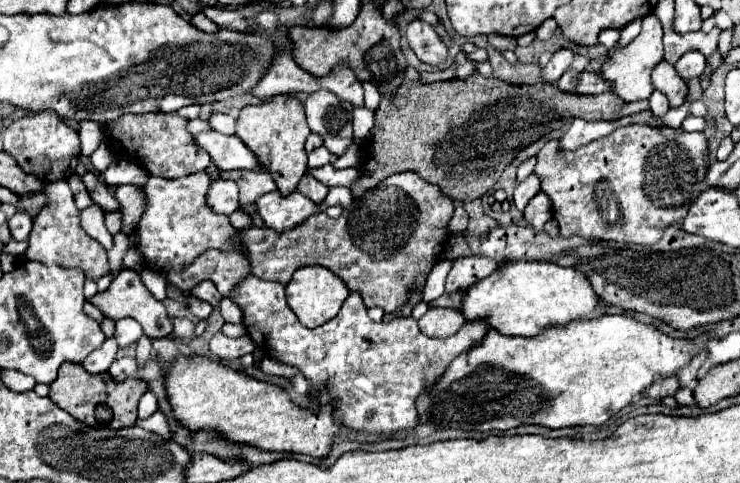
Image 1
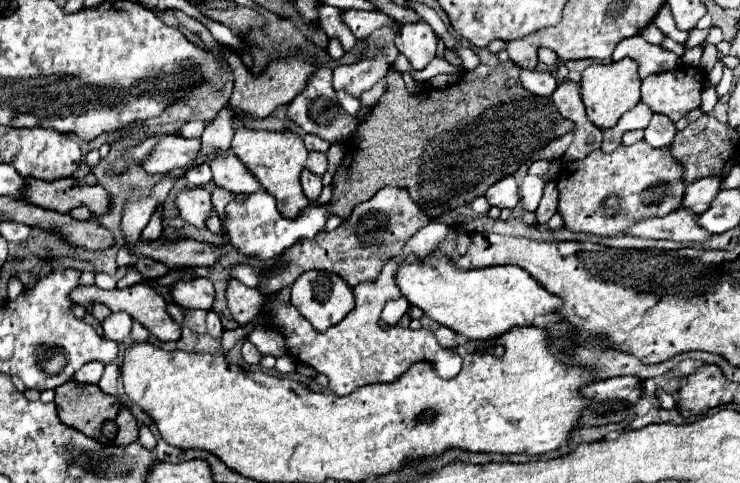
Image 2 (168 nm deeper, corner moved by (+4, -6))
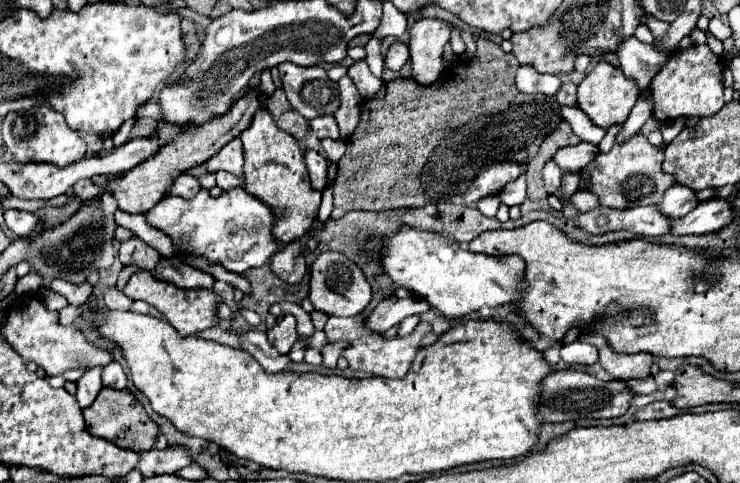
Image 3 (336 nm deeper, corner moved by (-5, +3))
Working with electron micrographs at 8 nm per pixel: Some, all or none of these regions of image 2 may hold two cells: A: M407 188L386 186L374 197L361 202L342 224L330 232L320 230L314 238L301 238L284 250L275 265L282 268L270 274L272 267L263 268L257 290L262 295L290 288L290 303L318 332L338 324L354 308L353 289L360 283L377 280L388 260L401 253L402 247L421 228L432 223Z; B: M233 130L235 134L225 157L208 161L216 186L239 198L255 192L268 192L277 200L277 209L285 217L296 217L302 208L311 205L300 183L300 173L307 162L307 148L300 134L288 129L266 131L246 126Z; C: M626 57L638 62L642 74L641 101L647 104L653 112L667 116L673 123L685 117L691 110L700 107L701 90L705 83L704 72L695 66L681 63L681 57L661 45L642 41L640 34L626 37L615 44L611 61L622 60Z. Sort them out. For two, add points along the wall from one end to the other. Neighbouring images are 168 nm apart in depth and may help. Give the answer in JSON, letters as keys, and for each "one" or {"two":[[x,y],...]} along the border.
{"A":{"two":[[291,286],[307,270],[322,269],[332,271],[353,288]]},"B":{"two":[[228,150],[253,173],[264,190]]},"C":{"two":[[681,64],[672,71],[658,71],[642,76]]}}

